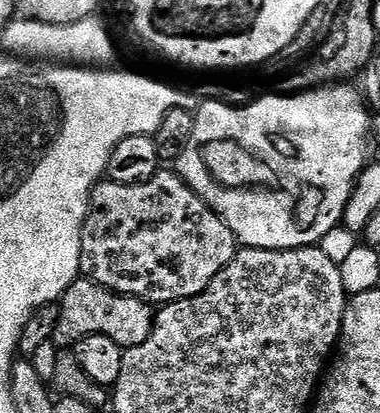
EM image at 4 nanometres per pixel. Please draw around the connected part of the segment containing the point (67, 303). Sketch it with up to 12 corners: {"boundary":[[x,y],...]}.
{"boundary":[[94,280],[61,295],[52,341],[104,334],[122,350],[153,333],[154,309]]}

